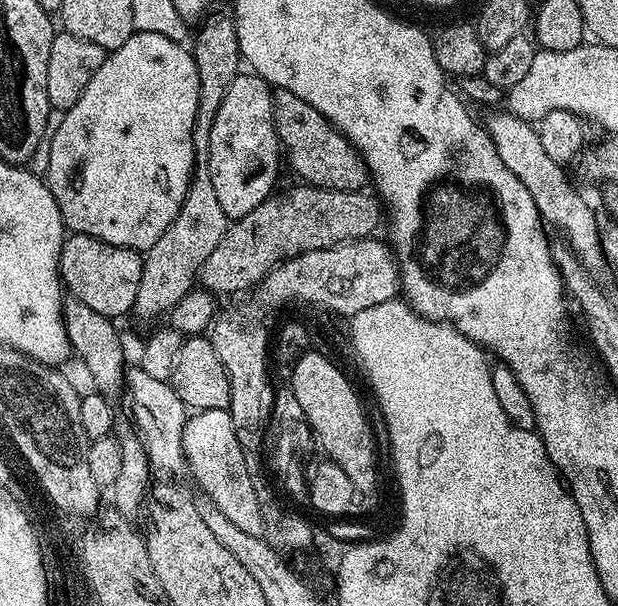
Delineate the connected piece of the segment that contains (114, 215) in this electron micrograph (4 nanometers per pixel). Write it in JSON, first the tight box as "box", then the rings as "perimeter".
{"box":[45,32,199,252],"perimeter":[[[136,32],[131,35],[121,48],[110,51],[107,59],[97,68],[97,76],[89,80],[89,88],[85,88],[85,96],[73,104],[63,115],[61,128],[57,128],[57,136],[53,136],[49,148],[49,168],[45,181],[53,192],[53,200],[57,200],[57,208],[63,217],[64,227],[73,234],[88,234],[102,242],[114,246],[126,246],[128,250],[146,252],[157,243],[166,229],[177,217],[182,202],[186,198],[187,189],[195,172],[193,148],[193,124],[197,120],[197,100],[199,99],[199,77],[195,55],[190,49],[186,50],[183,42],[174,42],[165,36],[157,36],[157,32]]]}

